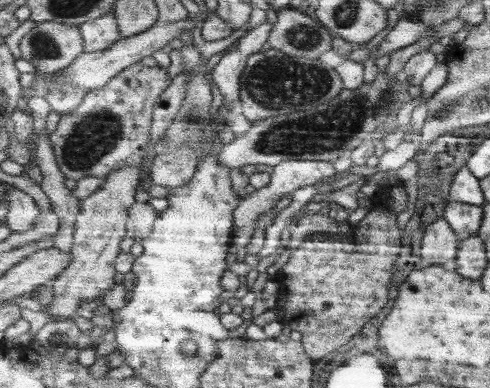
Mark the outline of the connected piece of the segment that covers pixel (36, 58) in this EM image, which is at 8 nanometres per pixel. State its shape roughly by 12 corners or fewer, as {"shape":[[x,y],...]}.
{"shape":[[43,22],[21,43],[39,72],[56,73],[85,53],[83,30]]}

